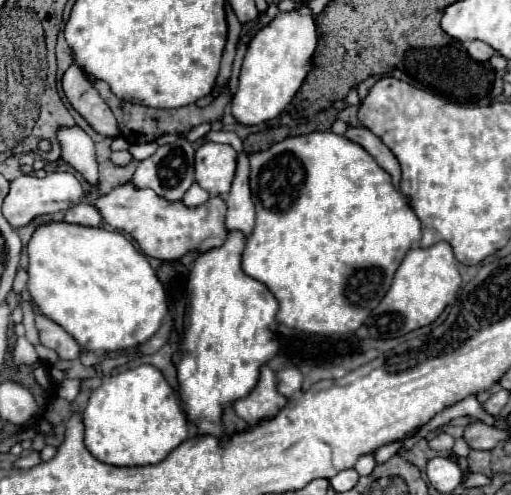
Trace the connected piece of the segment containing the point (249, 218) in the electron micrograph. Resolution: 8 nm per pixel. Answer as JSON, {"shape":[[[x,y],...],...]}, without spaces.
{"shape":[[[239,154],[235,178],[233,178],[229,196],[225,196],[225,202],[227,202],[225,228],[241,230],[245,236],[249,236],[255,226],[255,206],[251,202],[249,172],[251,172],[251,166],[249,166],[247,154]]]}

